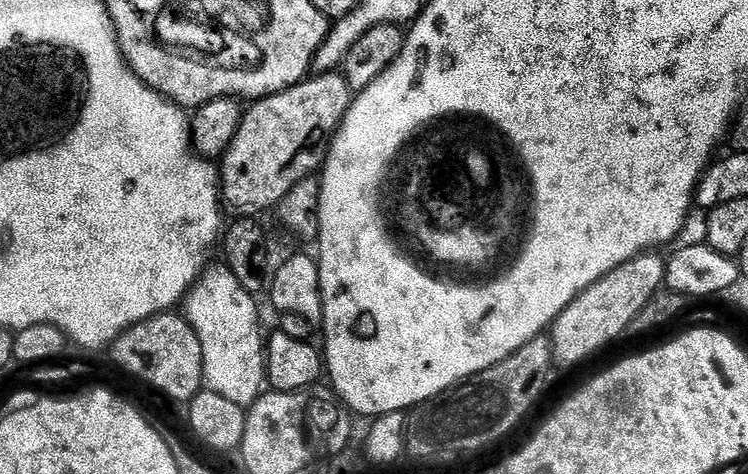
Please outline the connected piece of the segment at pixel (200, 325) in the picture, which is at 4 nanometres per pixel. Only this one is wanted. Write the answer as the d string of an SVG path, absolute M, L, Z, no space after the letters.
M227 266L205 267L182 301L182 315L194 334L198 334L198 342L202 342L204 384L207 391L220 394L222 398L245 410L252 407L266 388L266 336L261 331L260 309L255 302L254 296L243 290Z

